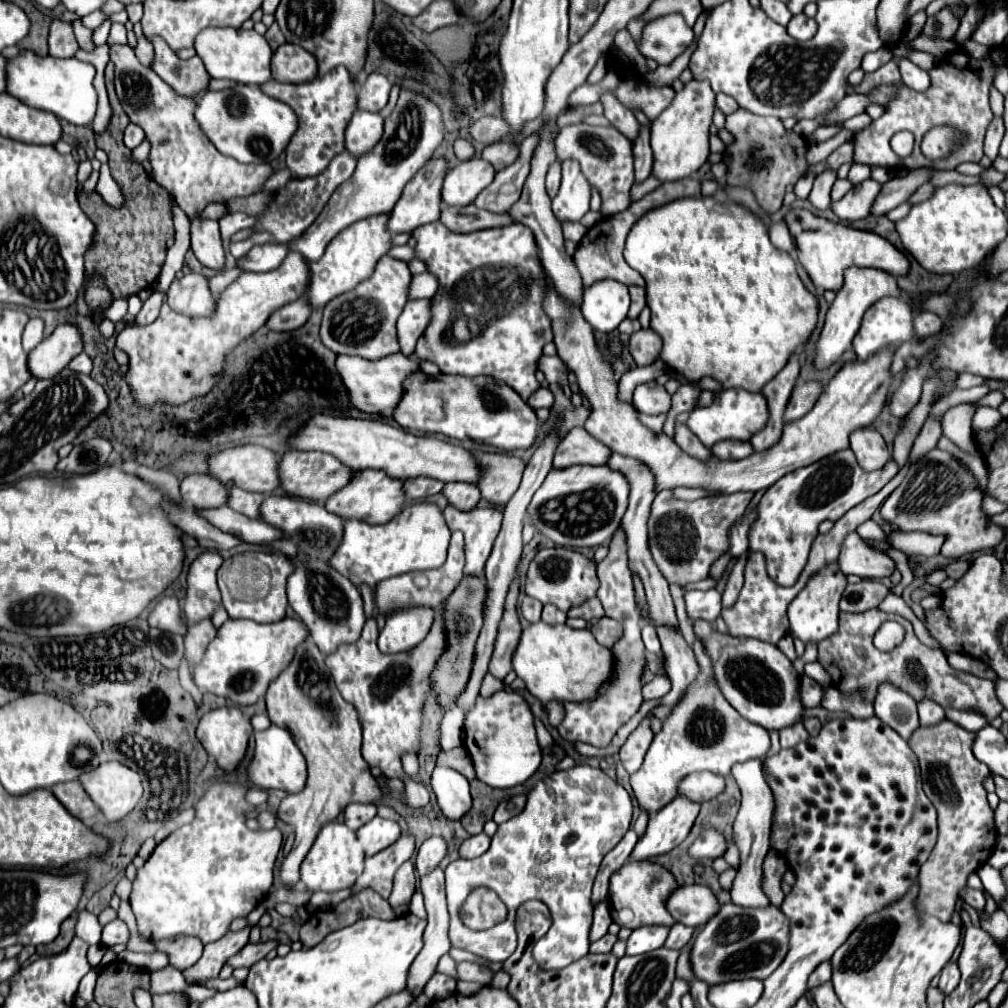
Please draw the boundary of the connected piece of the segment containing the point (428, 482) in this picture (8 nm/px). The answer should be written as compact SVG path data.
M423 476L405 480L403 484L405 484L405 492L407 492L407 498L409 500L421 500L421 498L435 496L443 488L443 482L433 480L433 478L423 478Z

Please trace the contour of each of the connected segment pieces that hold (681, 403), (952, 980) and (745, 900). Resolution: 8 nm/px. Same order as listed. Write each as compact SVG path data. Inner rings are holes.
M692 384L681 385L672 395L672 407L667 413L667 420L663 427L663 433L674 436L674 425L680 412L692 411L695 407L700 389Z
M949 960L949 964L941 970L941 980L939 980L939 988L949 994L955 986L959 984L959 968L953 960Z
M753 758L747 760L743 764L735 764L731 770L733 778L737 780L741 794L743 794L743 802L737 814L737 820L733 824L733 832L737 838L737 848L741 852L741 866L737 870L737 876L731 884L729 896L731 902L743 908L763 908L769 906L769 898L765 896L763 888L761 888L761 880L763 880L763 860L769 852L769 832L771 832L771 814L773 814L773 794L761 774L761 760Z

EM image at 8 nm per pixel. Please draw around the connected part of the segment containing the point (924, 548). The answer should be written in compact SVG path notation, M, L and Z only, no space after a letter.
M893 530L887 534L887 544L893 548L899 548L907 556L937 556L943 544L941 536L931 536L925 532L903 532Z

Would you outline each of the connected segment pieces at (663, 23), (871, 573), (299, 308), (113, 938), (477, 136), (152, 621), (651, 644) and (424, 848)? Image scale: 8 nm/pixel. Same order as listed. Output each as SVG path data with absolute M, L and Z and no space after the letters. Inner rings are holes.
M679 14L663 16L649 22L637 42L643 58L653 58L657 64L671 64L693 42L693 30Z
M851 532L841 544L837 566L845 576L855 574L869 580L881 580L891 576L895 562L887 554L871 548L857 532Z
M299 298L283 308L279 308L269 320L267 320L267 328L269 330L277 330L277 332L283 332L283 330L295 330L295 328L301 328L307 318L311 314L311 308L307 304L305 298Z
M117 918L117 920L103 926L103 932L101 932L101 944L103 946L115 946L115 944L121 944L127 940L129 940L129 930L127 930L123 920Z
M485 116L475 124L471 124L471 140L481 144L499 142L503 136L507 136L507 132L509 132L509 126L505 124L505 120L493 118L493 116Z
M165 596L157 602L155 610L149 614L149 626L175 634L185 634L187 626L179 620L179 602L175 596Z
M645 624L641 634L643 634L643 642L645 642L647 652L651 652L651 654L661 654L661 644L659 644L659 638L657 638L655 628L649 626L649 624Z
M439 836L427 838L427 840L421 844L421 848L417 850L417 862L415 862L417 872L419 872L419 874L431 872L431 870L443 860L445 852L447 852L447 844L445 844L443 838L439 838Z

